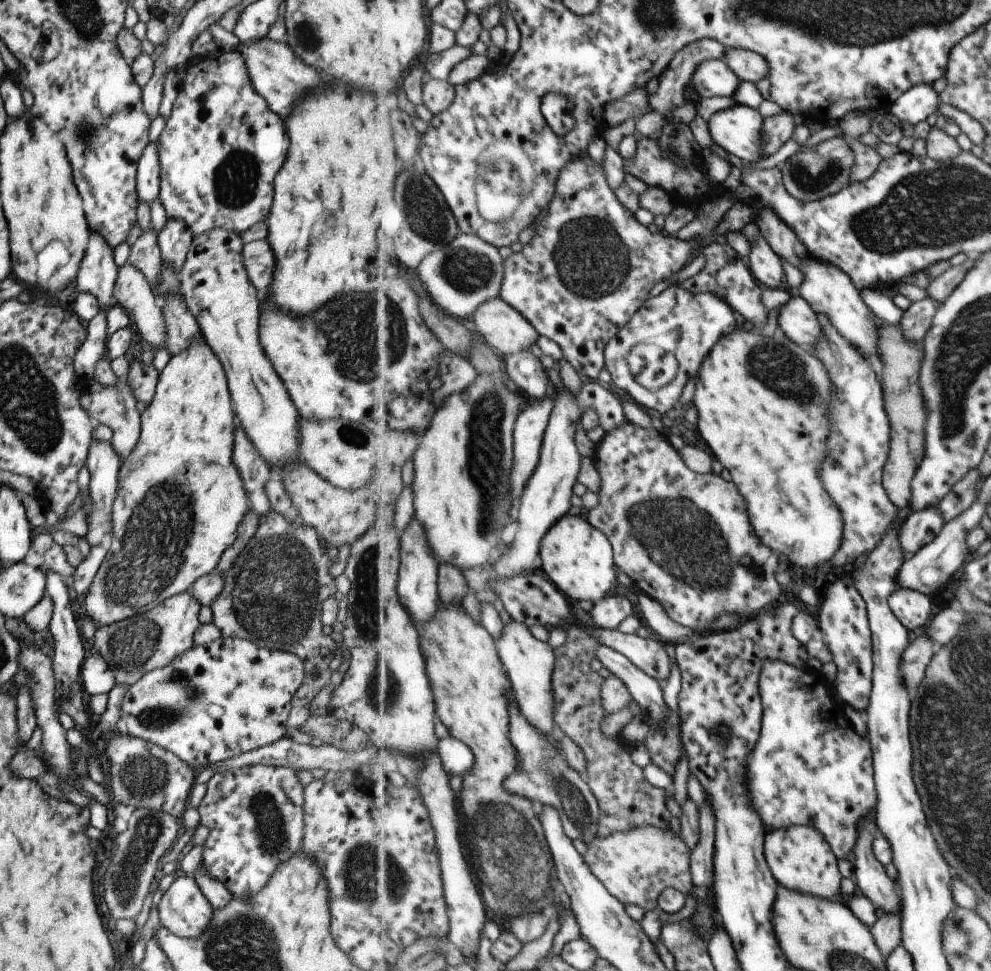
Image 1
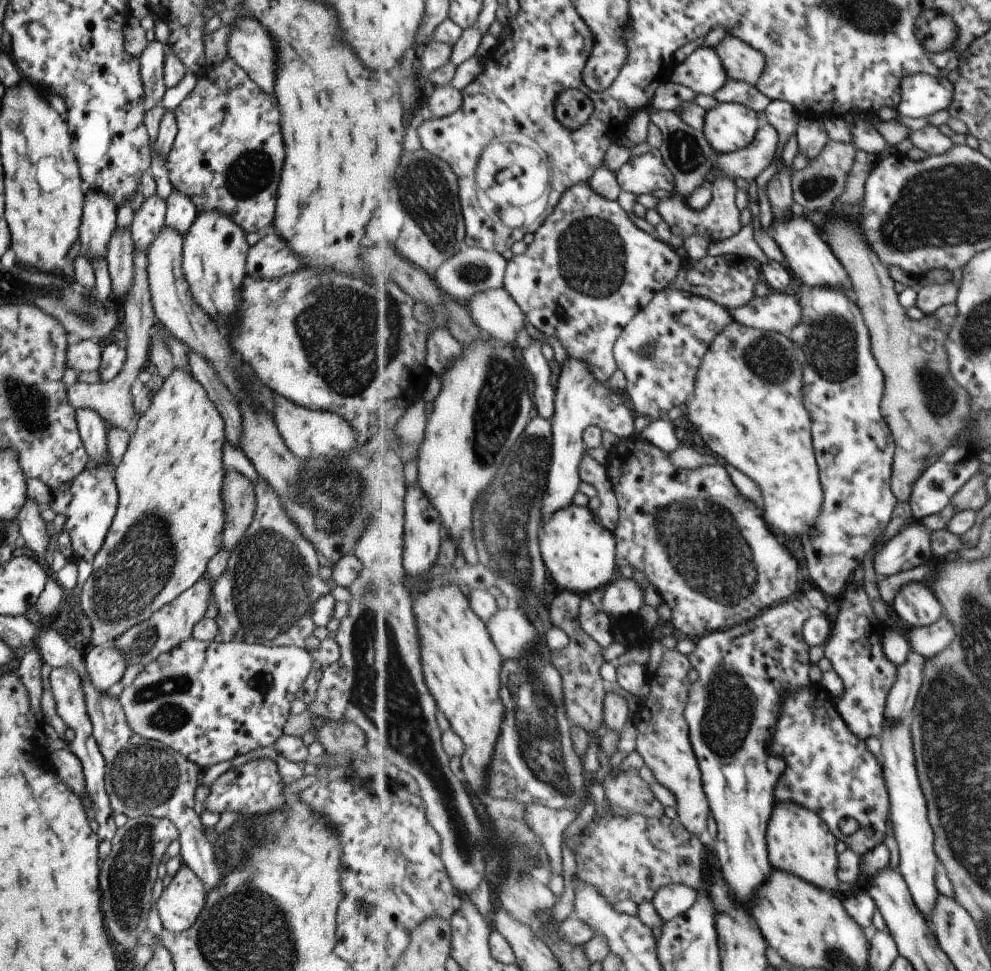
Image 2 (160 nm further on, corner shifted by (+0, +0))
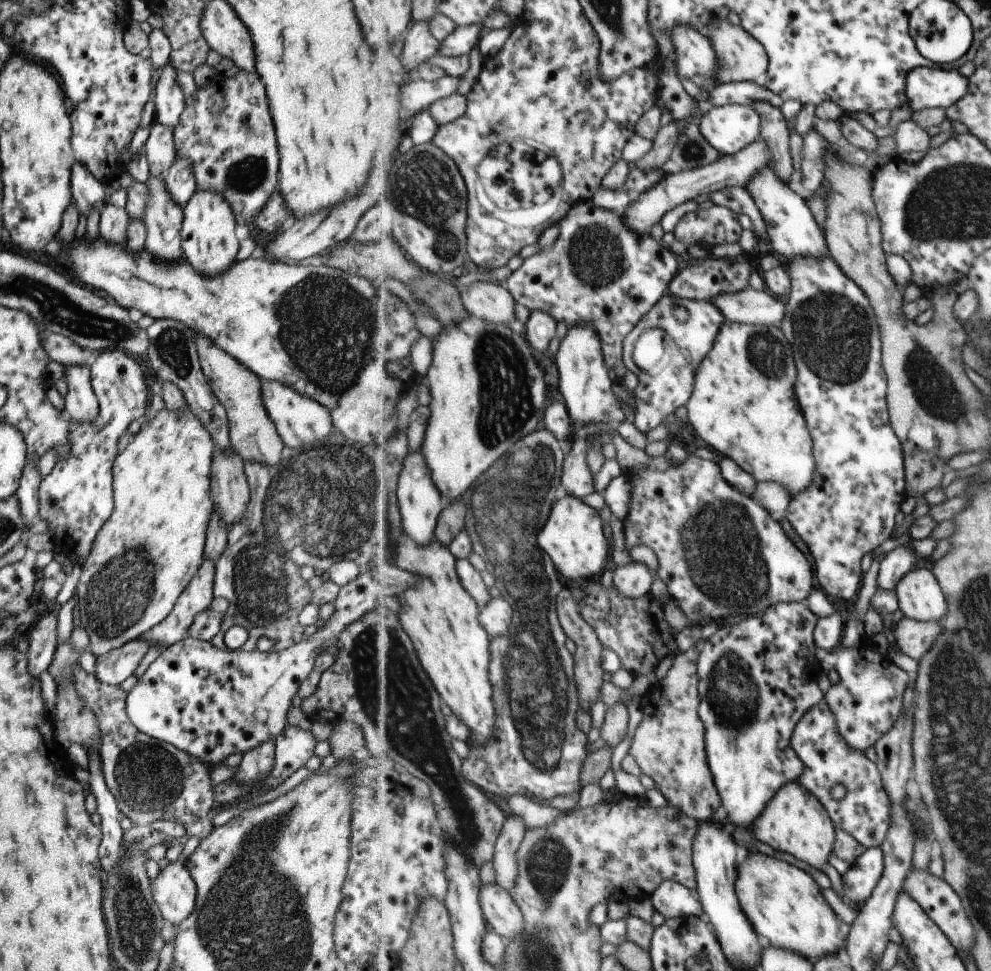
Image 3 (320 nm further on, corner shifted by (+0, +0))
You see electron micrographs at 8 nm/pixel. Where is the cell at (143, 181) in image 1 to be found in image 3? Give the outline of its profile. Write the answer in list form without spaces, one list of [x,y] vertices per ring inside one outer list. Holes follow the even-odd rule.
[[[167,62],[158,72],[153,92],[153,121],[168,126],[171,130],[177,124],[184,107],[186,92],[178,86],[177,71]]]

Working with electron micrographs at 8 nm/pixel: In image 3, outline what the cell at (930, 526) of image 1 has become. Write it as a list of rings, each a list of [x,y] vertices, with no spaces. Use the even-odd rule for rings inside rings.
[[[911,544],[908,547],[898,546],[888,552],[878,574],[879,588],[895,591],[900,580],[917,566],[919,559]]]

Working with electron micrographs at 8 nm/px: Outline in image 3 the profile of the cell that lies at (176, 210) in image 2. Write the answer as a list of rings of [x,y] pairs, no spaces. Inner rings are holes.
[[[175,156],[163,176],[163,184],[169,196],[179,206],[183,206],[189,200],[190,194],[196,190],[192,164],[189,159]]]

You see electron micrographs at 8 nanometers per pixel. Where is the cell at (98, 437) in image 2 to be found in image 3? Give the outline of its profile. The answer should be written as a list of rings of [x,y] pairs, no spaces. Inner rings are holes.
[[[87,365],[62,366],[63,382],[66,384],[64,410],[74,421],[85,422],[95,418],[98,404],[90,385],[90,368]]]

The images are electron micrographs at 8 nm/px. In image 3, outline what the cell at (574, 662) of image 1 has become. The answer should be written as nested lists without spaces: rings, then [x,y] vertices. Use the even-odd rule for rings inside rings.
[[[564,588],[558,596],[558,616],[564,631],[568,633],[568,638],[575,642],[577,650],[574,654],[576,662],[575,674],[578,683],[578,693],[580,696],[580,706],[586,709],[593,706],[593,698],[597,698],[599,688],[603,684],[603,666],[601,666],[601,652],[603,652],[604,644],[600,641],[596,628],[589,624],[588,620],[581,614],[580,604],[571,594],[571,588]]]

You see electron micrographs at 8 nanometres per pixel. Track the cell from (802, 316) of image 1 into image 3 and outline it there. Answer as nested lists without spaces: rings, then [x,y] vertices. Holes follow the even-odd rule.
[[[747,287],[742,291],[735,291],[730,293],[723,293],[716,296],[712,300],[719,310],[726,316],[727,321],[735,321],[738,323],[765,325],[765,326],[779,326],[785,318],[787,312],[787,305],[783,304],[781,300],[773,295],[765,287],[761,290],[755,290],[752,287]]]

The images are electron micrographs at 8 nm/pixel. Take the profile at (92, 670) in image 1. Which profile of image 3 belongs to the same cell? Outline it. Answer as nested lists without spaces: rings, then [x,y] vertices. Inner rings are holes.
[[[135,637],[119,648],[111,649],[103,656],[95,658],[94,675],[102,683],[113,686],[121,684],[126,678],[134,674],[134,670],[149,647],[149,641],[143,637]]]

